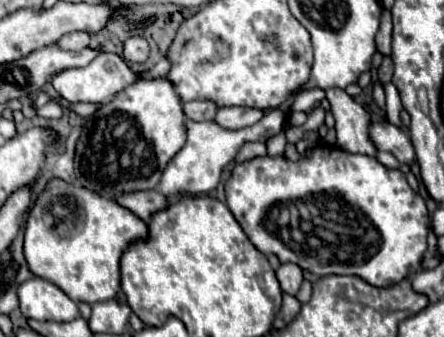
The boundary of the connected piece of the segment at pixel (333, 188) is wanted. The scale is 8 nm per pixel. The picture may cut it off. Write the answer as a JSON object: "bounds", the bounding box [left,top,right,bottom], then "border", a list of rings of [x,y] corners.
{"bounds":[224,145,428,287],"border":[[[318,145],[312,149],[310,157],[302,157],[300,161],[288,161],[286,157],[278,155],[278,157],[270,157],[270,155],[264,155],[264,157],[254,157],[254,159],[248,159],[244,163],[236,163],[234,169],[232,169],[232,175],[230,179],[226,181],[224,185],[224,193],[226,193],[226,205],[228,209],[232,211],[232,215],[236,217],[236,221],[240,223],[240,227],[244,229],[244,233],[248,235],[248,239],[252,241],[252,245],[264,253],[264,255],[270,255],[274,253],[280,263],[296,263],[300,265],[304,271],[310,271],[318,277],[324,277],[324,275],[356,275],[360,279],[364,279],[366,283],[374,285],[374,287],[386,287],[386,285],[394,285],[398,281],[402,281],[404,277],[408,277],[408,271],[412,267],[420,267],[420,261],[422,261],[422,255],[426,251],[426,235],[428,235],[428,209],[426,209],[426,203],[420,195],[416,195],[410,185],[406,183],[406,177],[400,169],[388,169],[384,167],[376,157],[370,157],[370,155],[352,155],[340,147],[332,147],[332,145]]]}

